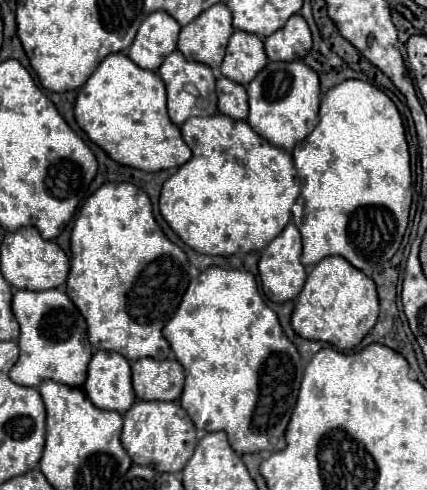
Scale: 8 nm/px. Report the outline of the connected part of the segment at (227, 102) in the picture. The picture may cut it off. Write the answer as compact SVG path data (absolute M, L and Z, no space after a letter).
M221 76L217 80L217 98L219 98L219 112L229 118L247 118L249 106L247 106L247 92L241 84Z

